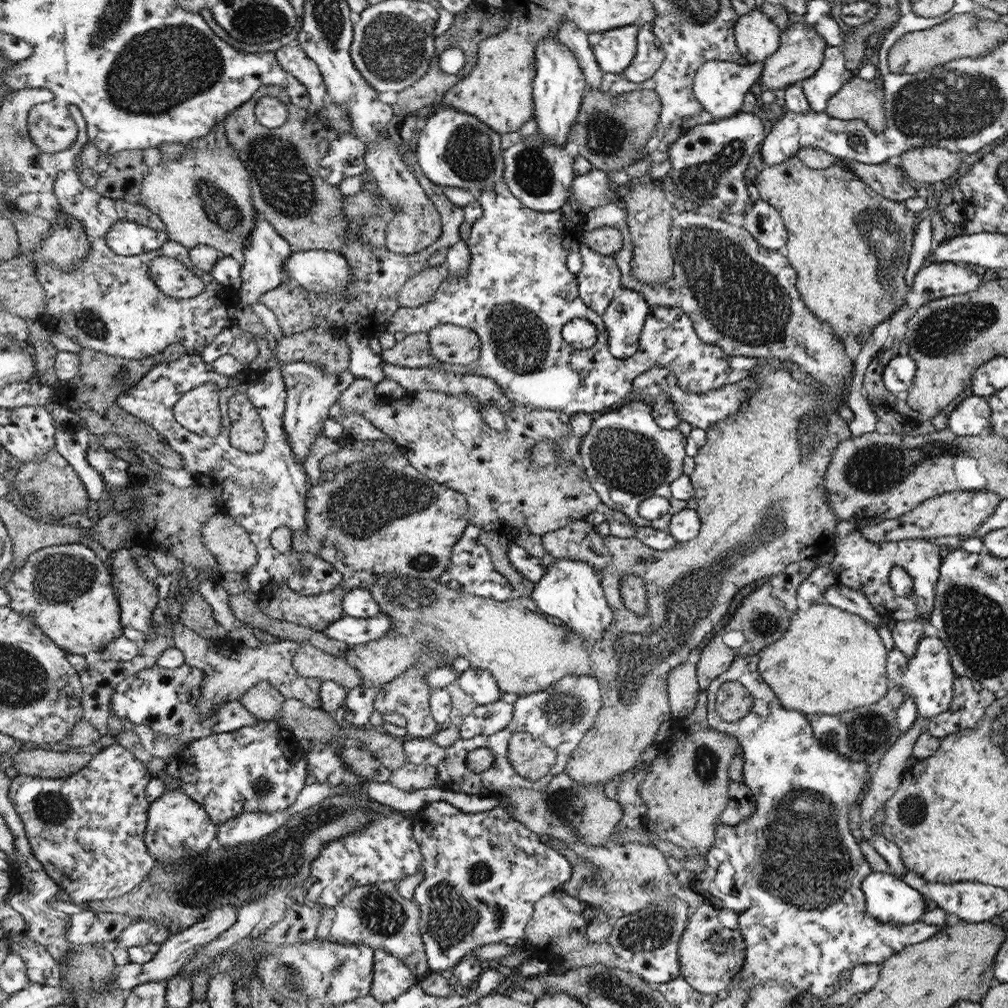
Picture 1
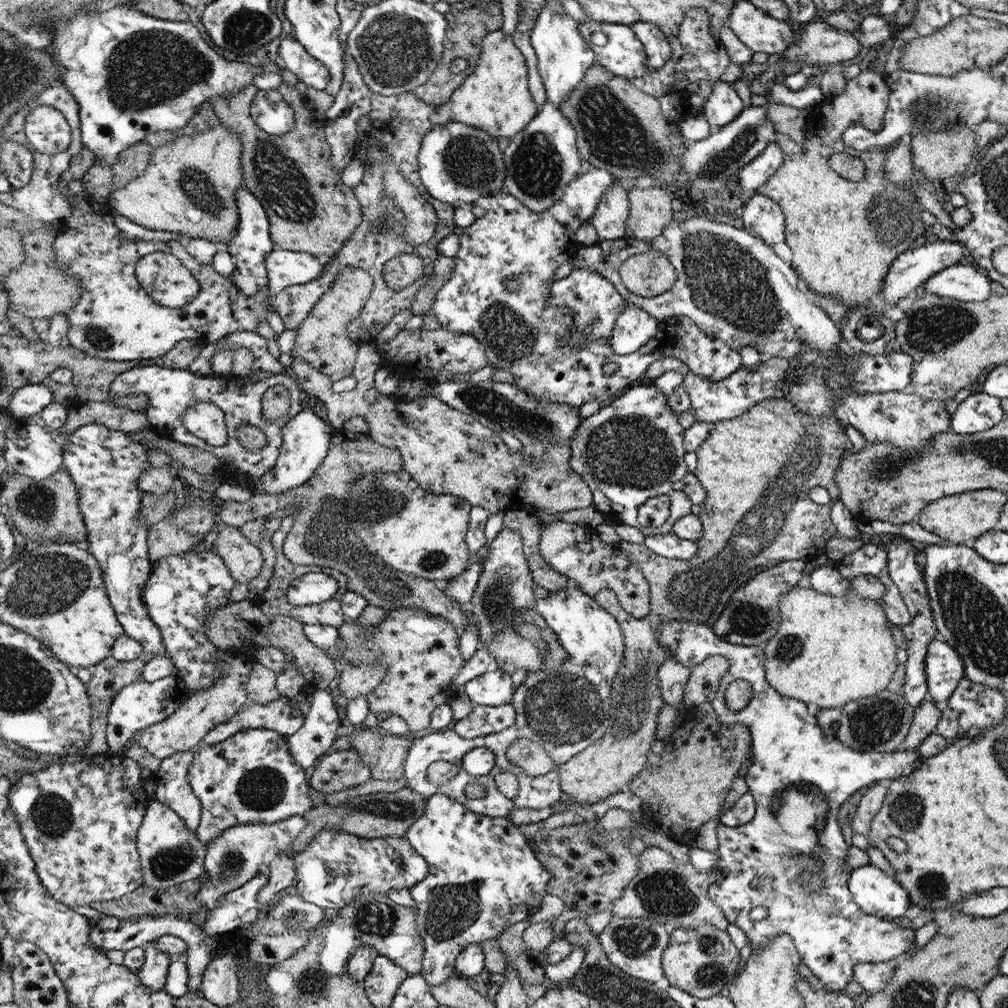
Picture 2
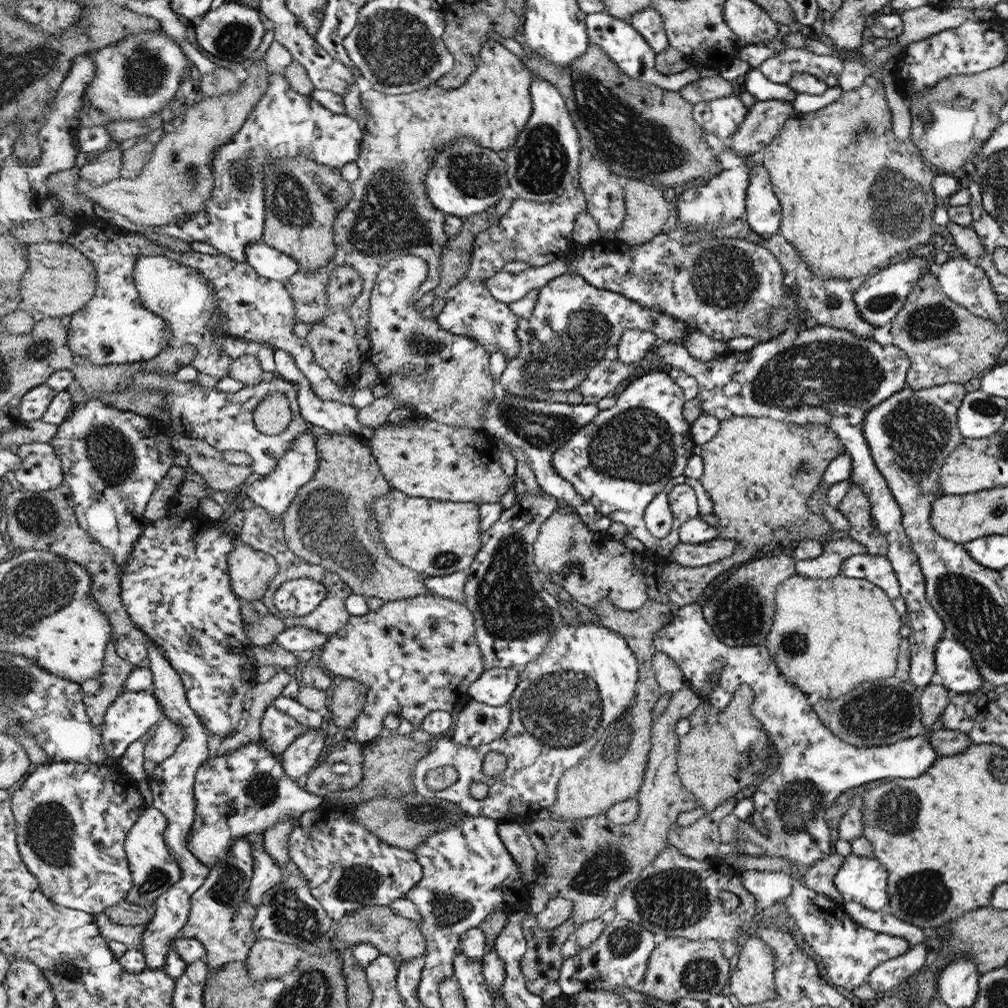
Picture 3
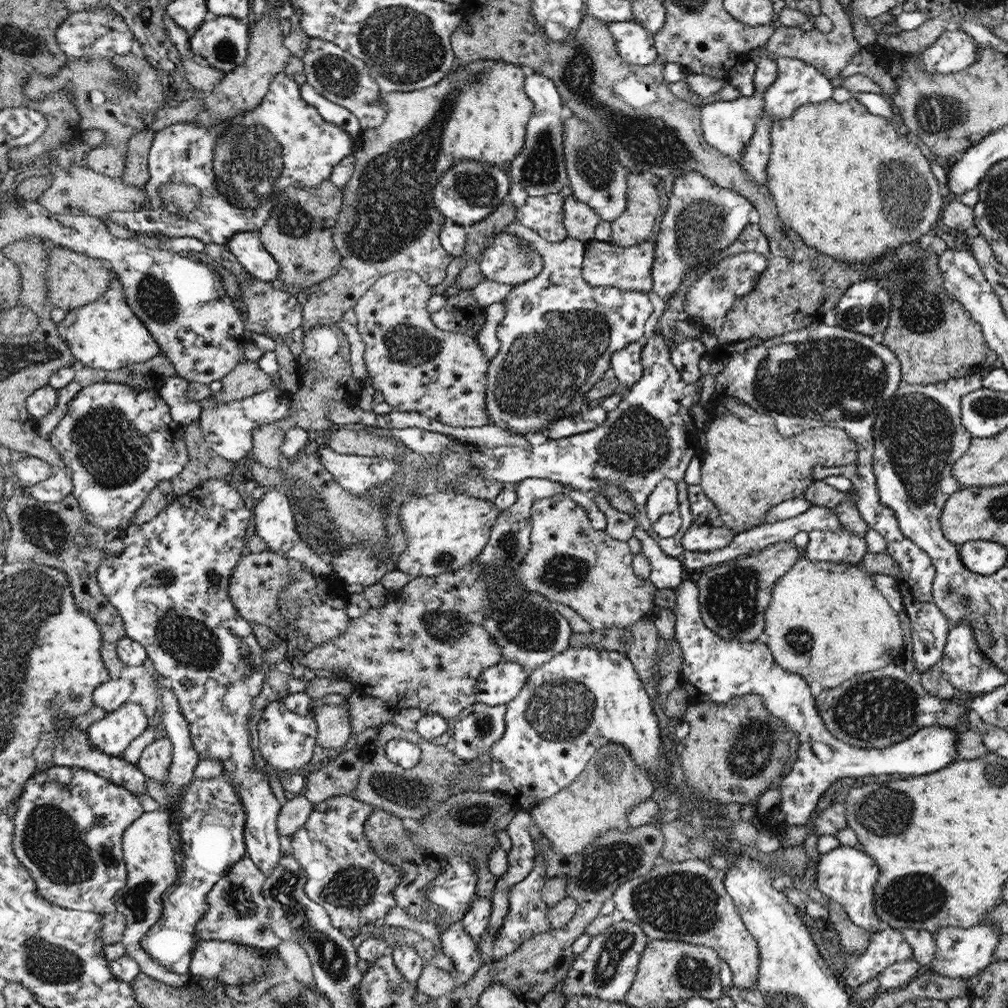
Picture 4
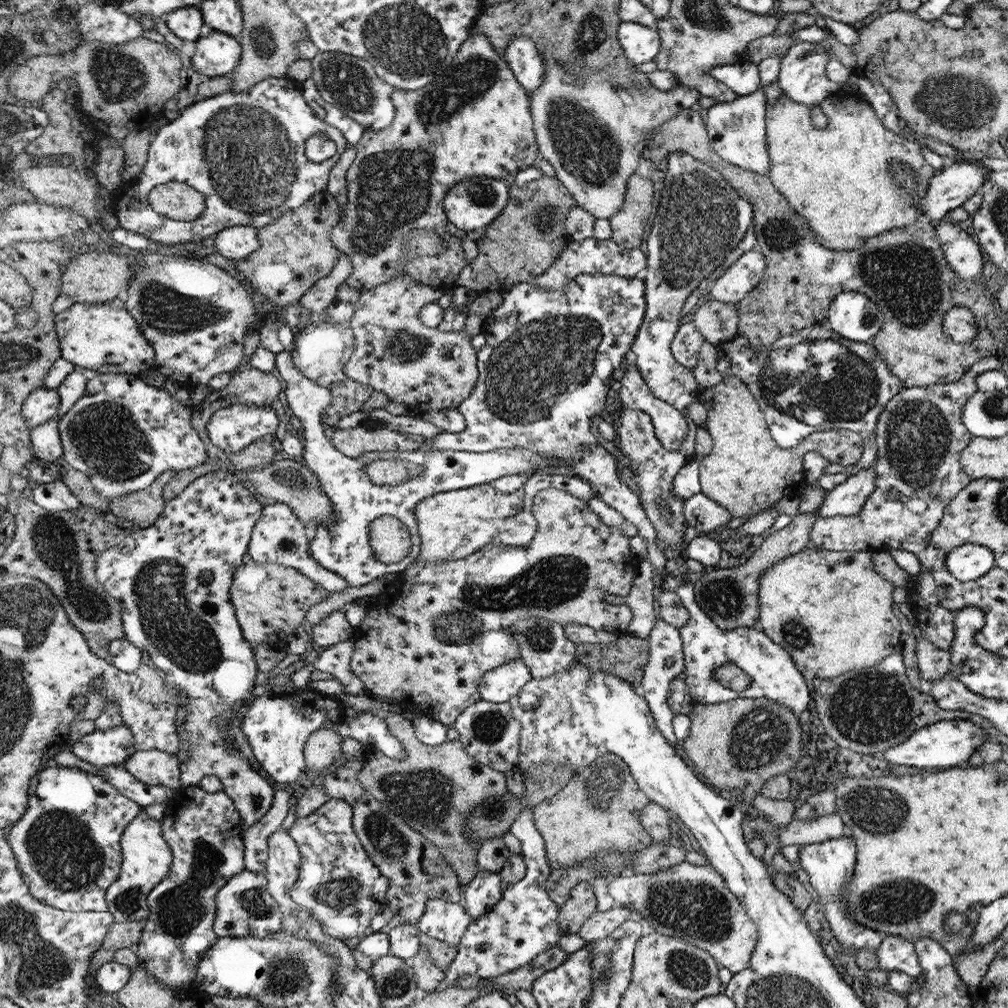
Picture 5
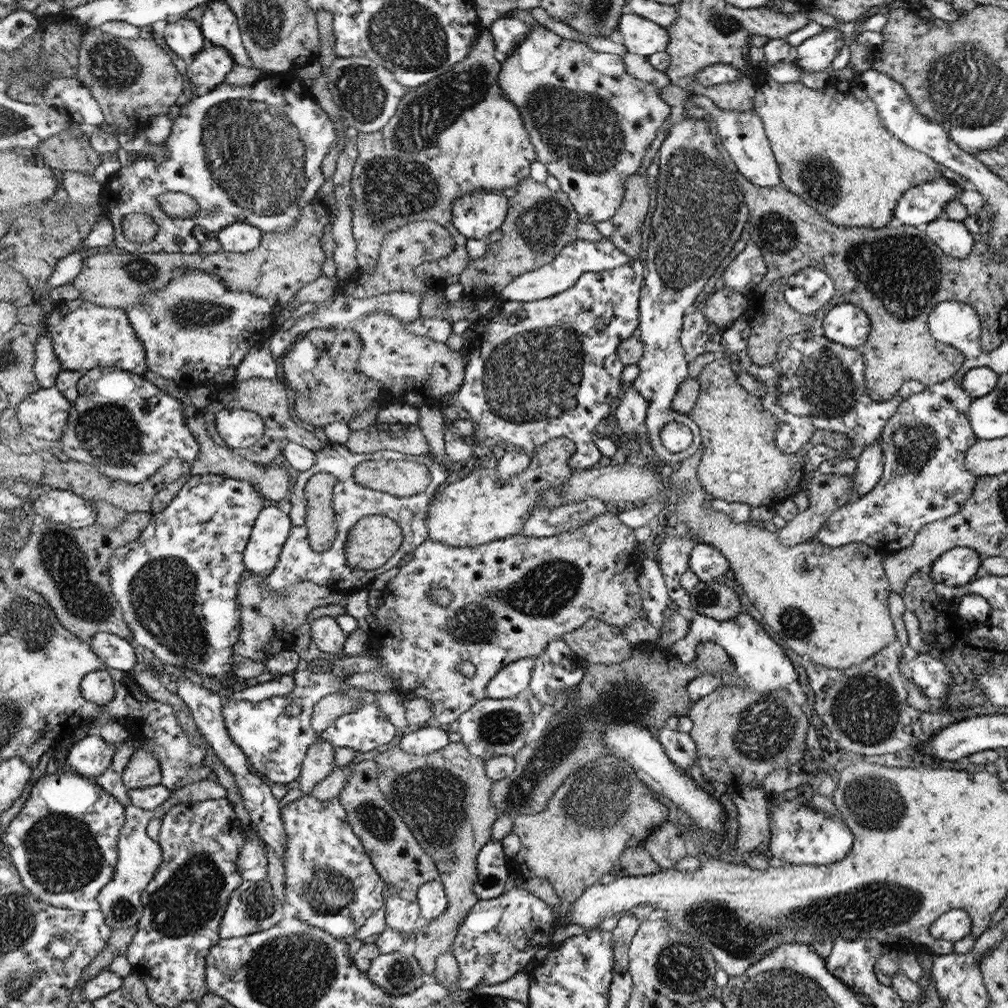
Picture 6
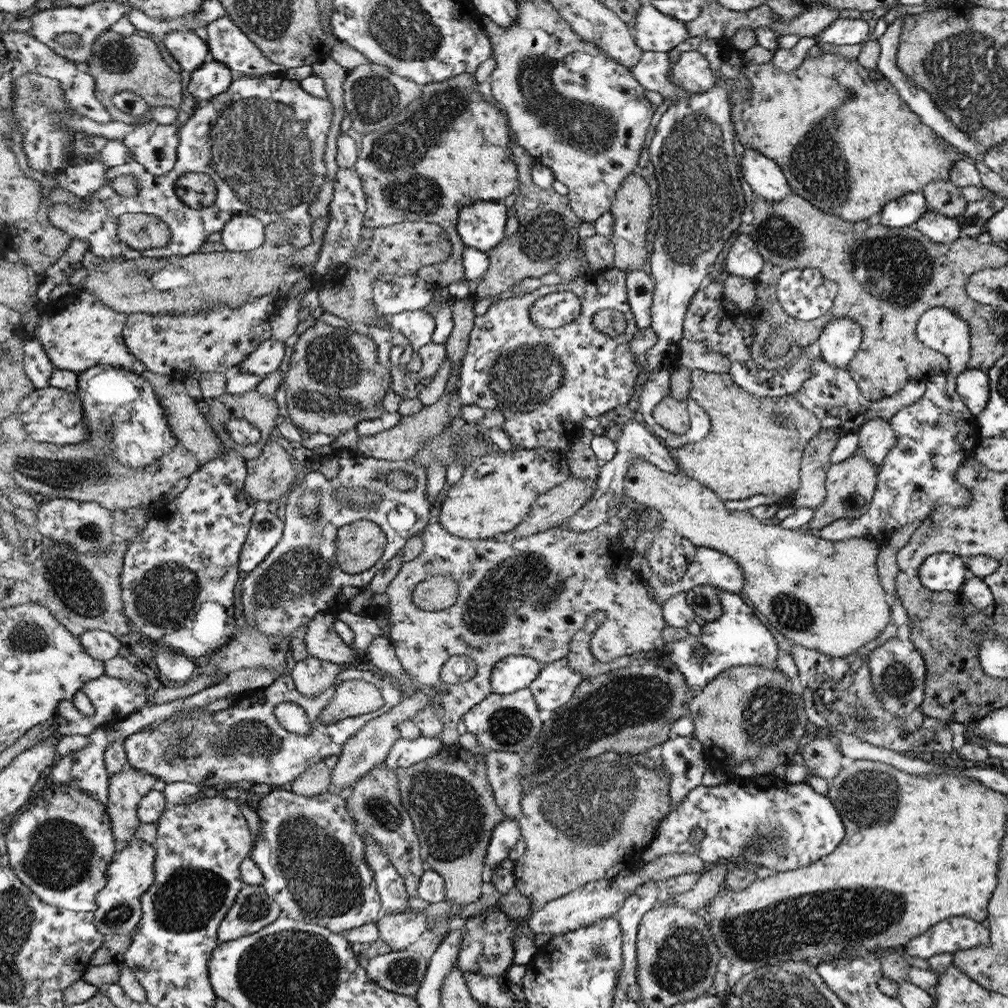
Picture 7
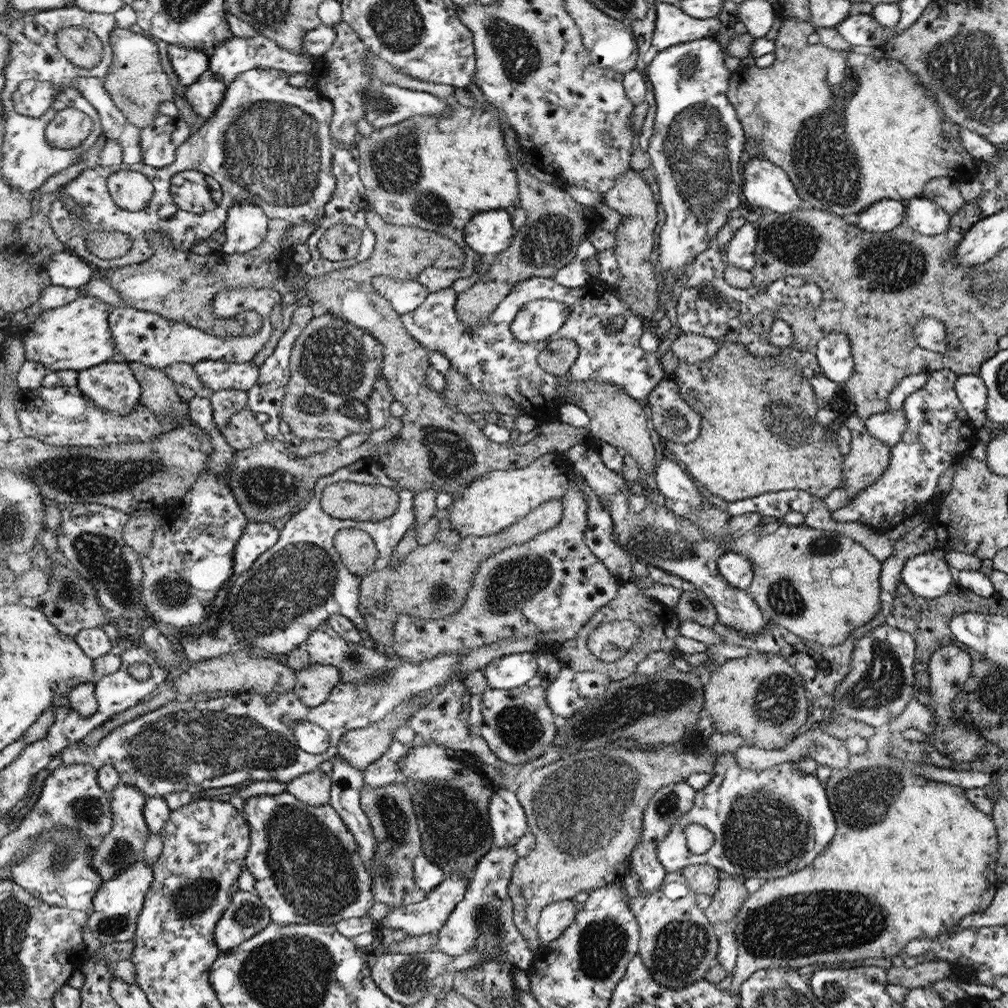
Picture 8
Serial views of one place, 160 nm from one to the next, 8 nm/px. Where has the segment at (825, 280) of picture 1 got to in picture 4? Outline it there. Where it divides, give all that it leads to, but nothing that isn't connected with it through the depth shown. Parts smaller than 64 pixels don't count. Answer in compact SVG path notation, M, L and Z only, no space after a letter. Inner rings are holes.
M854 98L843 104L838 104L832 99L820 104L804 104L792 116L774 120L772 131L770 131L770 148L766 185L778 210L778 216L792 232L796 231L802 237L806 245L820 251L822 260L836 259L846 264L864 264L868 260L878 258L886 250L895 249L902 243L916 241L916 238L920 238L932 228L932 224L938 220L942 204L945 204L940 196L940 184L932 176L928 160L924 158L922 150L912 140L908 140L900 129L891 125L885 117L870 114L866 107Z

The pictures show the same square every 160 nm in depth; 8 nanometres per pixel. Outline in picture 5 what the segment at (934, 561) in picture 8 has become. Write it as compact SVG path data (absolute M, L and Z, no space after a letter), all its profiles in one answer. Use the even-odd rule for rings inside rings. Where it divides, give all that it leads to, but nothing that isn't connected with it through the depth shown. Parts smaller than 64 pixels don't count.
M964 544L949 552L947 565L958 581L971 582L984 578L996 566L996 559L988 546Z

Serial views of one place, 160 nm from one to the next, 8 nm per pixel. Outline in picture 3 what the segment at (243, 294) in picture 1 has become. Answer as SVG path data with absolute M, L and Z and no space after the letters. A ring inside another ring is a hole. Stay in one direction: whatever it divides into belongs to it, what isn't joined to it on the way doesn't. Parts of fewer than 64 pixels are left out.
M283 73L272 74L269 81L270 87L246 118L240 132L232 136L230 144L224 144L215 152L212 162L215 188L210 192L212 200L208 200L208 214L192 214L186 222L180 220L157 227L136 224L126 216L99 205L95 206L96 216L134 233L152 231L175 236L186 242L205 242L235 261L247 263L246 248L262 240L266 228L265 164L301 154L314 156L320 164L339 169L345 164L354 163L362 154L365 132L363 124L354 118L332 113L314 97L308 98L291 90Z

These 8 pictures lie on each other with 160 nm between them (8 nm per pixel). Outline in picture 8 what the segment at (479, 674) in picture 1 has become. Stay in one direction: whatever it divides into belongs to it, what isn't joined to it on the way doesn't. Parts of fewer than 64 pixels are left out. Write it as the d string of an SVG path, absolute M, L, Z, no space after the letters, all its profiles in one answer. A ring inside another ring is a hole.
M533 652L502 656L489 662L481 672L487 677L489 688L512 690L531 682L538 670L538 658Z

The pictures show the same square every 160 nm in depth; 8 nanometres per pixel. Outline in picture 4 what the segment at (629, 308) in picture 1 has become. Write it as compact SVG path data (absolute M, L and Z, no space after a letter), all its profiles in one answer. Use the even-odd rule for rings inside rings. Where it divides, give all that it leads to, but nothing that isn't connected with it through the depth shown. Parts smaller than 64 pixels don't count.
M638 339L627 348L611 355L612 370L614 370L620 386L626 390L632 388L643 375L641 353L646 344L648 344L648 339Z

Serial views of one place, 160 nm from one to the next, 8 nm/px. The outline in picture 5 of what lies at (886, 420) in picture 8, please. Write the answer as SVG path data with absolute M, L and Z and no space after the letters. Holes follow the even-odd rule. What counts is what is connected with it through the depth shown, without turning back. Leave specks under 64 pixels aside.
M875 462L867 470L836 485L829 490L819 509L819 516L828 518L833 516L856 516L861 514L866 499L874 492L876 480Z

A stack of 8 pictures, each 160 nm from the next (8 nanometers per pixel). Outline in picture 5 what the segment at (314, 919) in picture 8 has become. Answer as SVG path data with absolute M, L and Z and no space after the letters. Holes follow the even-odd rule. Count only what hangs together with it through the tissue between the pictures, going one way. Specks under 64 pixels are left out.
M330 798L326 804L308 816L296 819L288 834L296 841L299 848L299 873L294 886L289 890L289 897L304 908L309 908L311 915L319 920L325 934L336 939L348 939L363 934L371 926L371 920L387 907L387 891L390 880L384 876L363 847L362 841L354 828L353 805L339 798Z

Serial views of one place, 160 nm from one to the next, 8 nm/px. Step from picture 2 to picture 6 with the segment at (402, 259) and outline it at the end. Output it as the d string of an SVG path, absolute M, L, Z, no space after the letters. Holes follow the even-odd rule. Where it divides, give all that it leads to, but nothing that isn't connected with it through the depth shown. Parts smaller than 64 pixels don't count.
M376 308L374 312L362 315L351 327L363 341L359 371L383 384L383 388L387 388L396 398L402 396L417 409L440 407L443 396L462 388L469 356L462 357L460 351L451 351L445 342L440 343L411 332L391 312Z

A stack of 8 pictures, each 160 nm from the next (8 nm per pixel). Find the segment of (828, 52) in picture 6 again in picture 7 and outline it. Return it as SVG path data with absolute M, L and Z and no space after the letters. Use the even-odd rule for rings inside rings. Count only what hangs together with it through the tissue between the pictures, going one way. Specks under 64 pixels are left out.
M868 17L857 19L836 19L830 27L825 28L816 42L828 42L834 46L848 46L848 44L860 44L872 38L870 35Z

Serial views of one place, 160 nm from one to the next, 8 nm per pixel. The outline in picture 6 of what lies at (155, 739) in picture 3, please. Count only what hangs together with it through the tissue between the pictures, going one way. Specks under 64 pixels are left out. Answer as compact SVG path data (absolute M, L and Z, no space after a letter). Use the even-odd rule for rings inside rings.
M139 748L124 773L129 788L146 788L163 784L163 764L146 748Z

